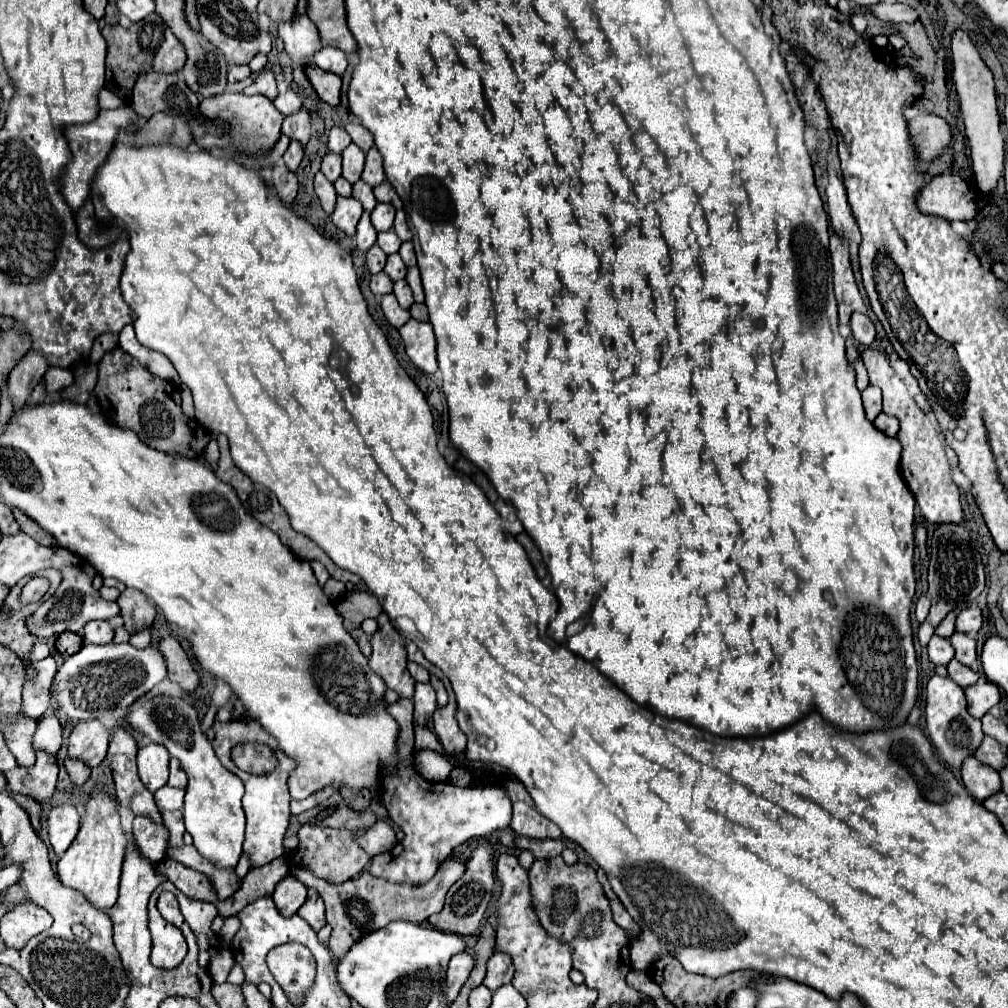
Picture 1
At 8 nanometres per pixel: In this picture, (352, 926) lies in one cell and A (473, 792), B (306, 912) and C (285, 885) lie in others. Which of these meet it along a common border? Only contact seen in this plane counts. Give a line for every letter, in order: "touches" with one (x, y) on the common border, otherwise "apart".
A: touches (407, 882)
B: touches (322, 901)
C: touches (299, 881)

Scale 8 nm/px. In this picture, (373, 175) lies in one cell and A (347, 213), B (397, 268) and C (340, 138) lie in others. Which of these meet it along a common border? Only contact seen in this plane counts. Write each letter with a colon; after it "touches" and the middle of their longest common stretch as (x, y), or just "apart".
A: apart
B: apart
C: apart

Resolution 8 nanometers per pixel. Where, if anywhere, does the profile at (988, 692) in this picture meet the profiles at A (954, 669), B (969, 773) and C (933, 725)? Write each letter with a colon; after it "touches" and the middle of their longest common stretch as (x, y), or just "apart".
A: touches (971, 685)
B: apart
C: touches (967, 707)

